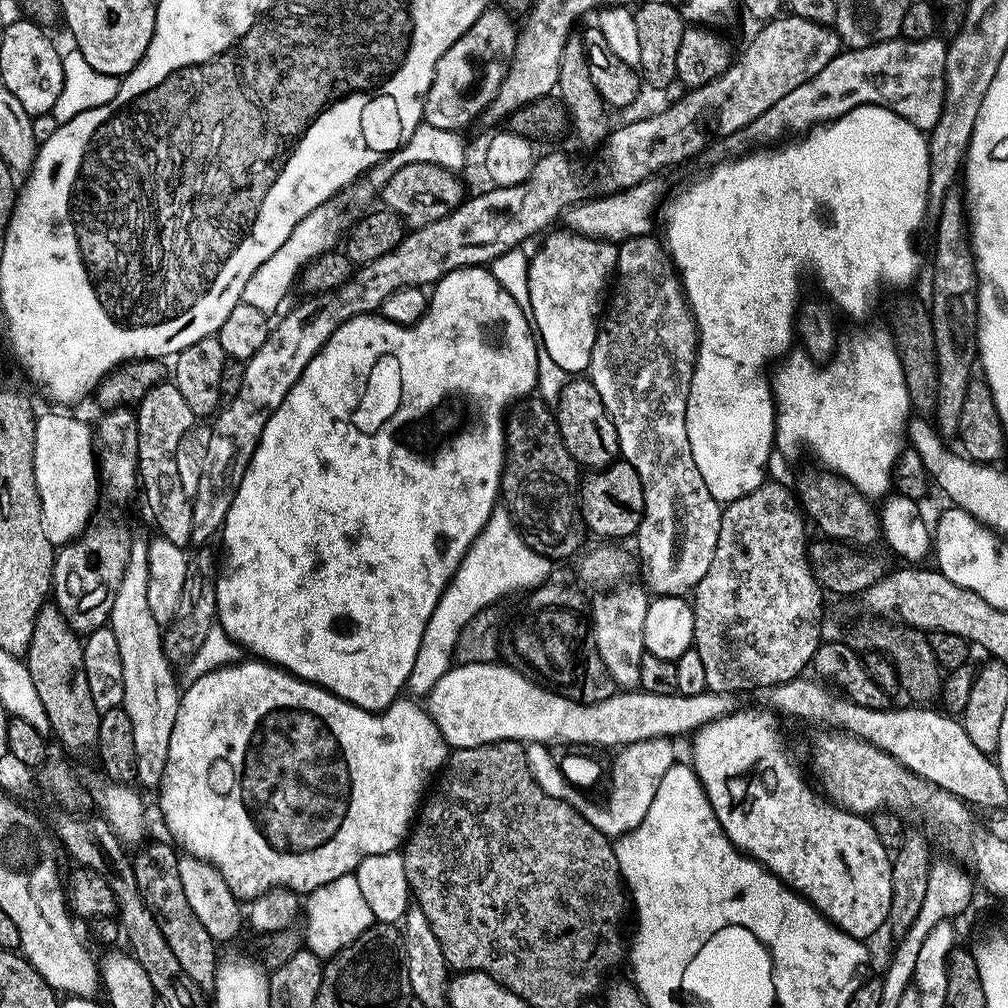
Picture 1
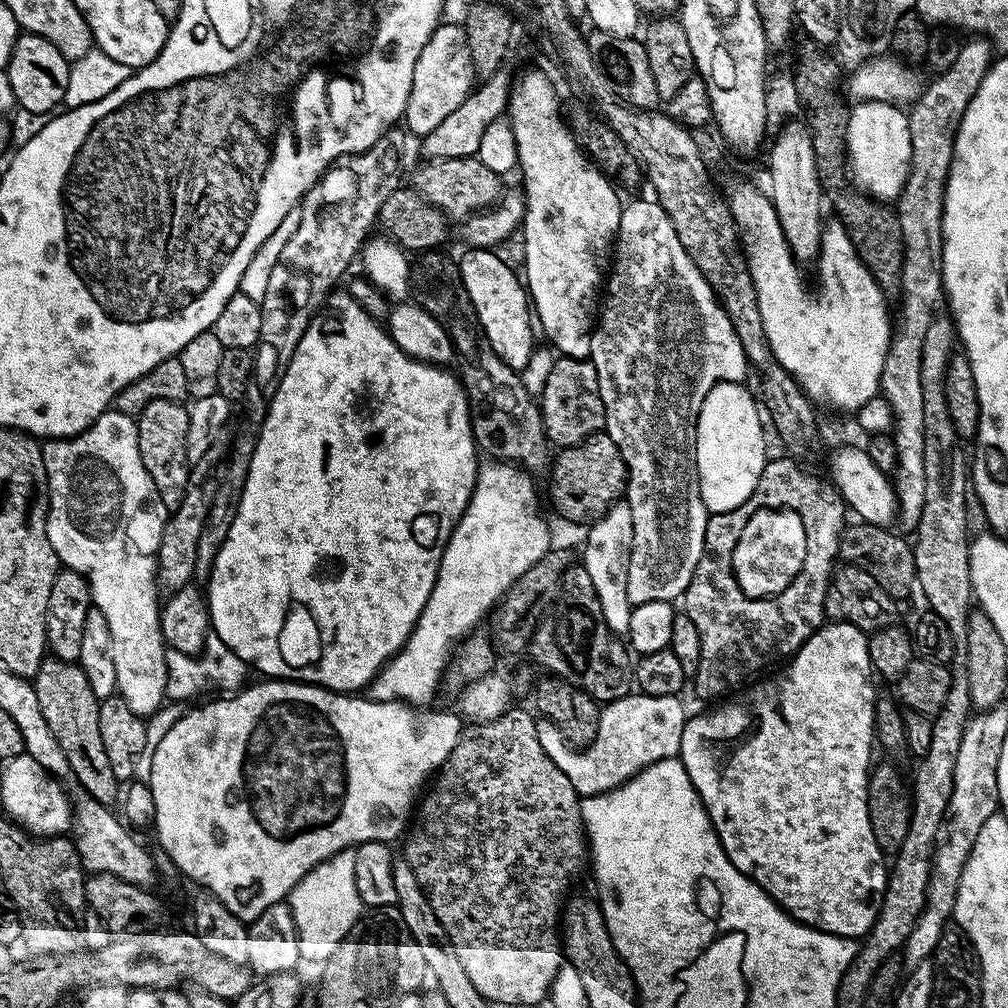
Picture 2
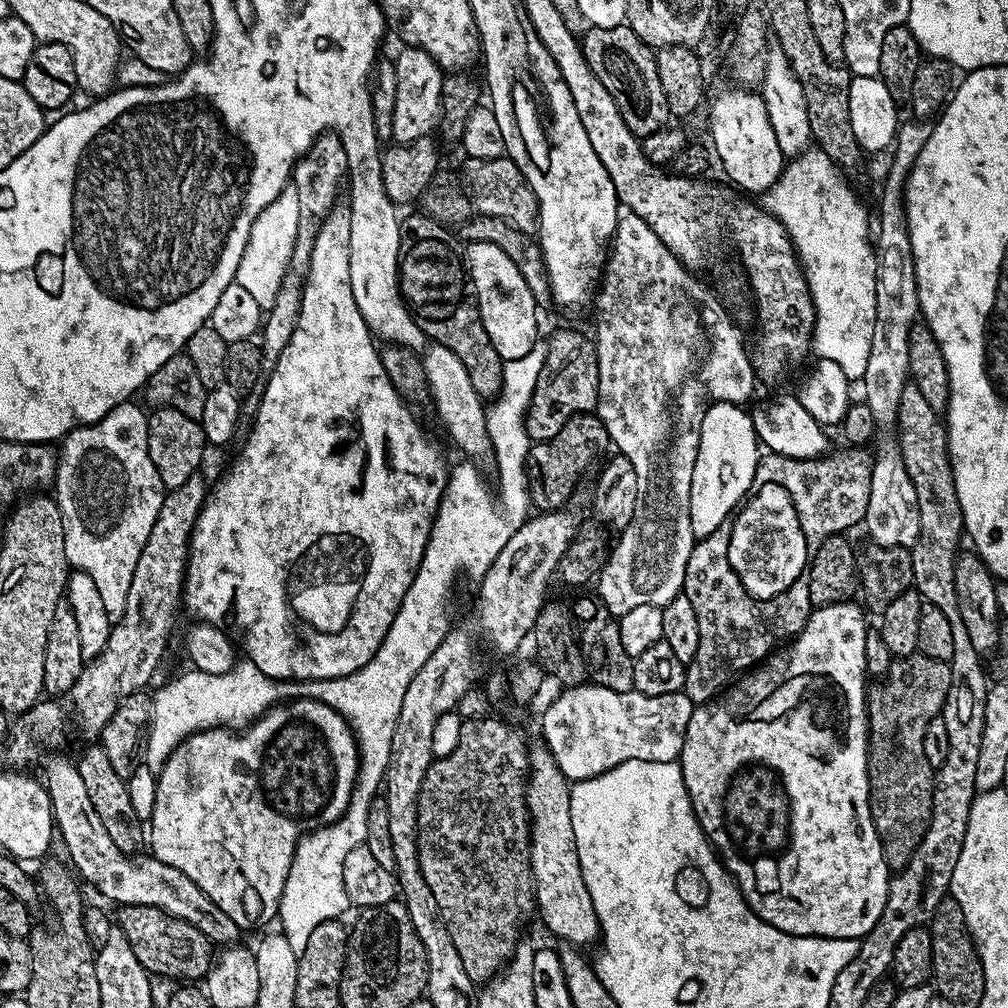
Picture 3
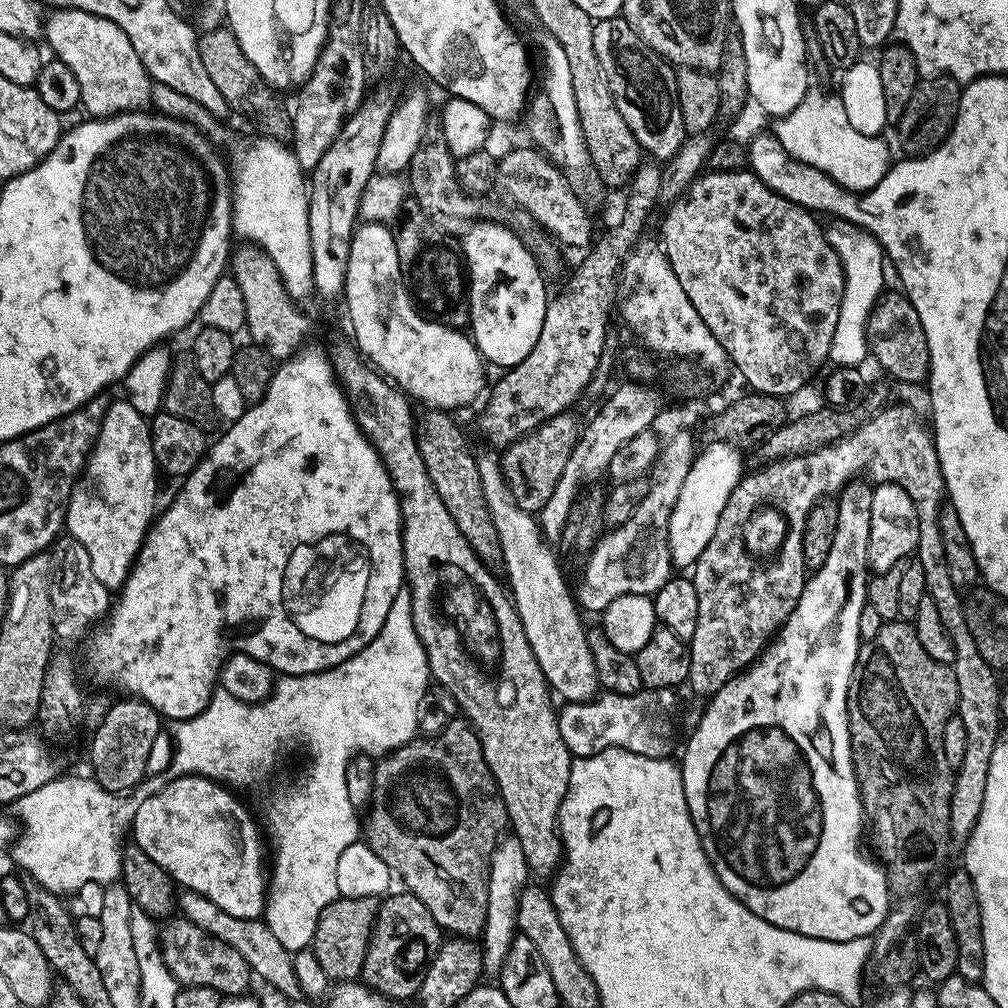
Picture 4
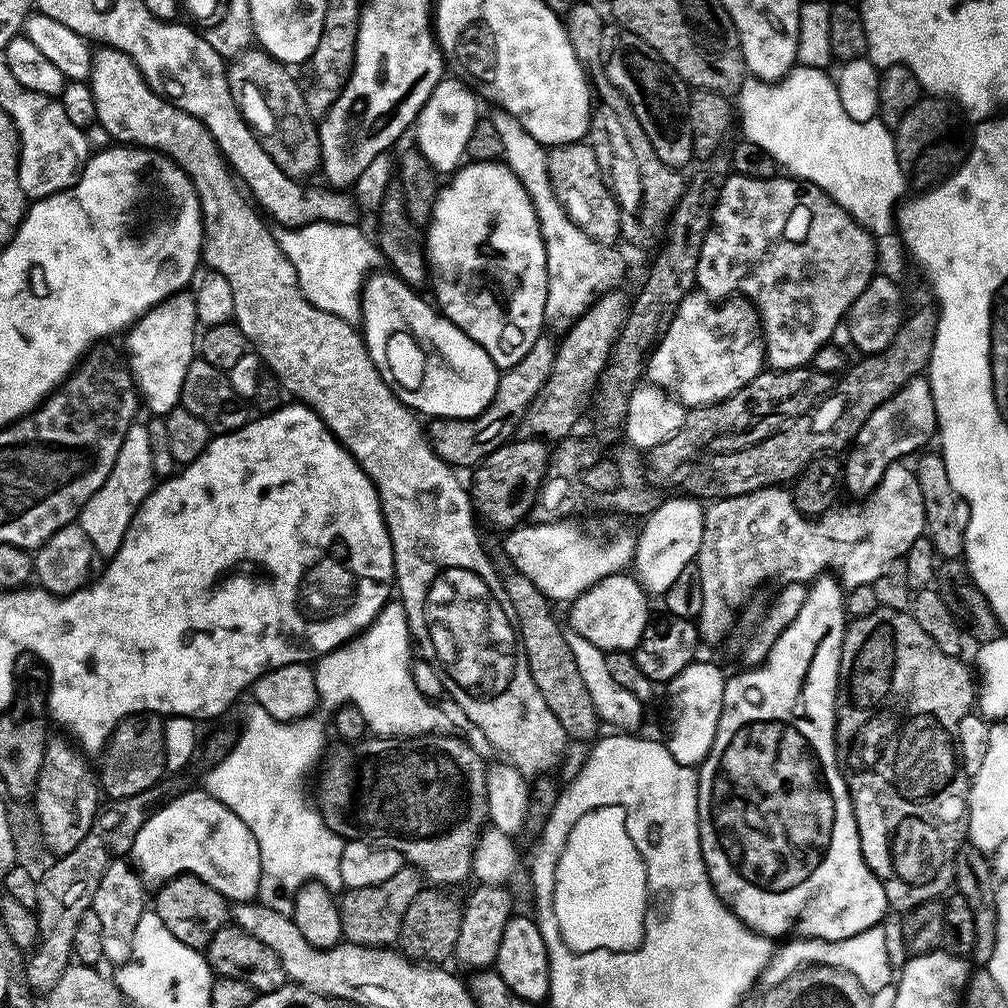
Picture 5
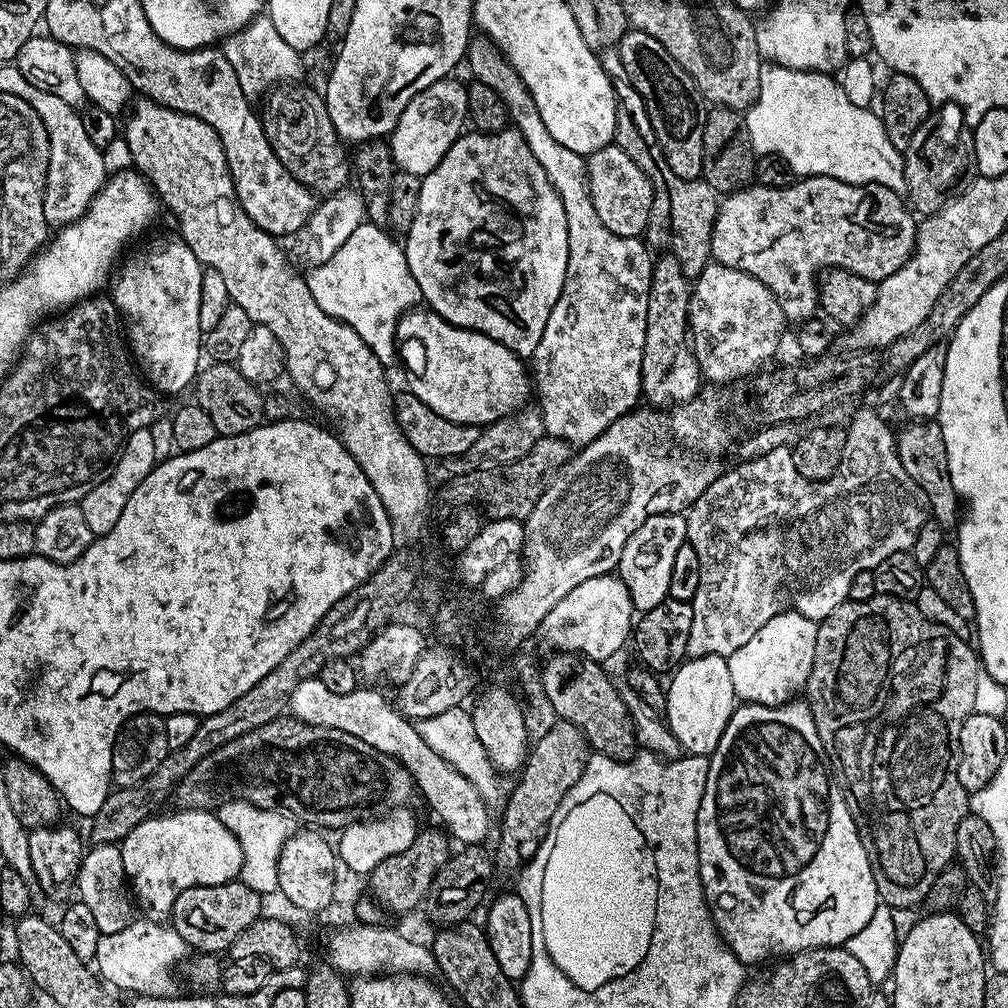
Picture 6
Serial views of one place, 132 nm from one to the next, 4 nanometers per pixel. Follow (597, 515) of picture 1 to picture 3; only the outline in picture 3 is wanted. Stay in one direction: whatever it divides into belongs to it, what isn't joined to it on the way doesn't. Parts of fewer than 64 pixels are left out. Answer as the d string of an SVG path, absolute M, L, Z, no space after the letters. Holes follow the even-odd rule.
M581 412L579 416L571 416L570 419L566 422L566 426L562 426L562 430L558 430L558 434L554 434L554 438L550 438L547 442L536 442L531 445L528 449L528 462L526 465L526 471L528 474L528 499L533 505L537 504L537 509L546 511L546 512L555 512L556 509L565 507L569 503L568 499L572 496L572 491L576 488L576 483L584 476L584 471L591 466L592 463L596 460L596 455L603 450L604 447L609 447L610 441L608 438L608 431L603 422L600 421L600 417L590 413L590 412Z

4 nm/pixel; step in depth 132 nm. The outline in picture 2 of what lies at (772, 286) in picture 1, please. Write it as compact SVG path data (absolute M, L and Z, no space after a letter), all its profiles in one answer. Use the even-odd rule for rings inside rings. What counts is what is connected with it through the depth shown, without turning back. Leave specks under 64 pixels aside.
M878 100L857 103L848 113L848 151L850 172L857 189L881 201L892 202L904 189L912 165L908 117L895 104ZM740 382L714 385L706 394L696 419L696 469L700 493L702 502L712 514L729 512L749 500L766 463L761 409L757 397L752 397L744 387Z

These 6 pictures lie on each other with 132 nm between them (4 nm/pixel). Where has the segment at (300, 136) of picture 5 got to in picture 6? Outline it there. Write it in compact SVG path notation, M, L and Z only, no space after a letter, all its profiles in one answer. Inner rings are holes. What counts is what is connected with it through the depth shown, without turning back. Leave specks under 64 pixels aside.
M304 82L281 83L267 93L268 101L264 104L264 112L262 108L264 133L284 169L294 178L298 178L302 186L306 186L314 194L326 197L340 188L349 187L350 156L347 151L344 153L345 141L341 140L340 135L334 130L334 122L330 122L330 114L328 107L324 105L323 95L317 89L315 92L314 89L307 88L305 84Z

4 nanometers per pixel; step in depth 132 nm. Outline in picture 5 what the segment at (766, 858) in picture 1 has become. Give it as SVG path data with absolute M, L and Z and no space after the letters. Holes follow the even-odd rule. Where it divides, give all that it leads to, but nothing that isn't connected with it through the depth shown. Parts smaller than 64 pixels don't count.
M923 375L915 376L906 382L890 397L866 422L862 422L862 430L852 439L846 455L843 457L844 486L847 495L852 498L863 498L876 489L882 482L882 474L892 464L903 461L904 456L911 457L925 447L928 439L937 435L936 411L934 410L934 394L930 390L927 379ZM825 574L816 577L811 581L808 597L802 603L798 616L782 630L763 663L749 667L746 670L749 672L740 672L737 676L729 675L725 679L722 714L716 737L710 746L708 757L698 768L700 849L708 867L708 877L720 901L748 929L763 936L784 938L795 933L797 937L805 940L845 940L854 934L862 934L862 930L877 927L881 923L880 919L883 918L884 912L889 911L886 890L882 890L882 882L878 882L878 878L864 861L856 819L852 813L852 799L848 797L848 783L844 780L840 772L840 764L836 760L836 694L840 686L842 642L850 623L850 617L844 610L845 595L845 589L835 575Z

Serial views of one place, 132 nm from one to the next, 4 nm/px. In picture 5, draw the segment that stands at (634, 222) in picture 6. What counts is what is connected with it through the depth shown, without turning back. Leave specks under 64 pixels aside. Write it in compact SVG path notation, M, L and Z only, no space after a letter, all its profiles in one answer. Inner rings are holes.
M577 142L553 147L548 154L548 177L566 214L583 232L590 234L590 238L609 246L621 239L620 207L598 166L596 151L591 143Z

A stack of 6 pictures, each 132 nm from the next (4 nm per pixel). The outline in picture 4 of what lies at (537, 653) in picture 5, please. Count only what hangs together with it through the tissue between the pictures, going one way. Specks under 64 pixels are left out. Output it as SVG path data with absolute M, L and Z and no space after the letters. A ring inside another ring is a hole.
M428 408L421 416L419 413L415 417L418 450L422 454L422 462L426 462L430 482L434 482L434 490L438 490L438 498L442 498L446 510L450 510L450 518L454 518L458 530L462 530L462 538L466 538L468 545L476 551L478 559L492 566L501 559L498 531L483 497L476 456L468 449L468 440L452 416L455 415L451 411L438 408Z

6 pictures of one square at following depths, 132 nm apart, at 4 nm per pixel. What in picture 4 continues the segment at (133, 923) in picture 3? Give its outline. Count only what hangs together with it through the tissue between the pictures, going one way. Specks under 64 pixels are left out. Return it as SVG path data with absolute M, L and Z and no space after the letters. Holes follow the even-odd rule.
M183 916L167 919L159 931L162 956L179 985L212 987L224 996L243 996L254 982L252 968L246 959L216 935L196 926Z

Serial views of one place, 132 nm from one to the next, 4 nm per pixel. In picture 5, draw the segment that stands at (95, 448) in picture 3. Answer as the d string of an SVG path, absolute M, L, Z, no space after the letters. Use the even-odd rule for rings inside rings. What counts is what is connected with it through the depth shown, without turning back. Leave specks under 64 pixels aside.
M133 422L130 430L126 430L126 438L122 442L122 450L118 450L118 458L114 458L110 478L102 482L102 486L90 498L90 502L86 502L78 517L79 526L86 530L86 538L90 538L92 548L104 558L111 558L122 546L138 506L142 506L154 487L152 475L156 468L152 465L152 436L147 426L140 423Z

